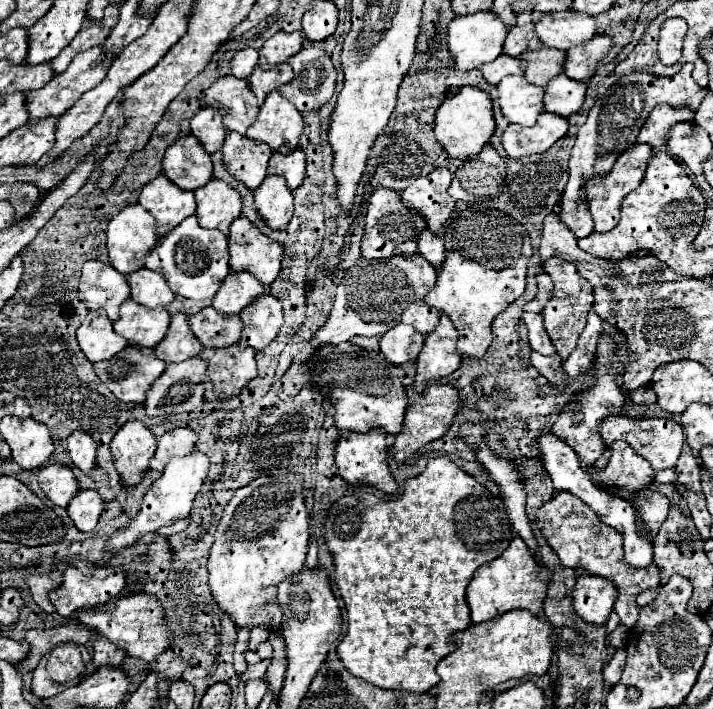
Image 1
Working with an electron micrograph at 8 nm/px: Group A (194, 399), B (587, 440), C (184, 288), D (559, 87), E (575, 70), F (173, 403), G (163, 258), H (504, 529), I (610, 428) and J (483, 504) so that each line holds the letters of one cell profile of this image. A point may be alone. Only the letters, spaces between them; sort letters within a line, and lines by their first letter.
A F
B
C G
D
E
H J
I

